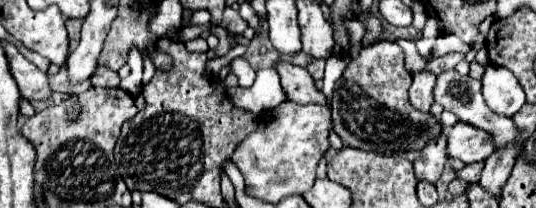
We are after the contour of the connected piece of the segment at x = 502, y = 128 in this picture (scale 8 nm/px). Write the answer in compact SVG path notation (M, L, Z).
M445 70L437 76L437 82L435 82L435 88L433 88L433 98L437 104L441 104L445 110L457 114L457 118L461 122L467 122L467 124L473 124L485 132L489 132L493 136L493 142L495 142L495 148L503 148L507 142L511 142L515 136L517 136L517 126L513 124L511 118L507 116L499 116L495 112L491 112L483 100L483 94L481 94L481 82L471 78L471 76L461 76L457 74L455 70Z

